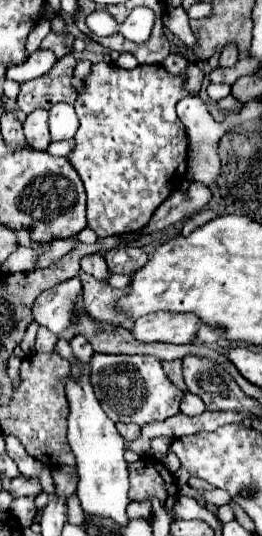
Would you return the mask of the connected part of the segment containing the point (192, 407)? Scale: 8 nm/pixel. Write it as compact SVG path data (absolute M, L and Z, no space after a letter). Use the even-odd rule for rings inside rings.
M186 392L184 400L182 400L182 404L180 404L180 410L182 410L182 414L186 414L186 416L198 416L198 414L202 414L206 408L204 408L204 404L200 402L198 396Z

